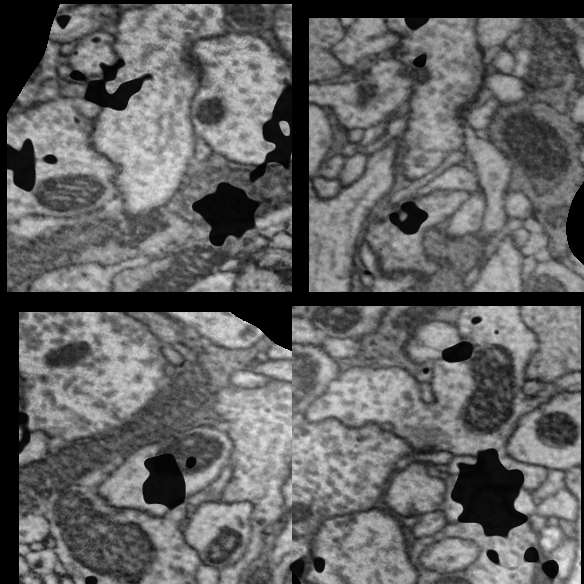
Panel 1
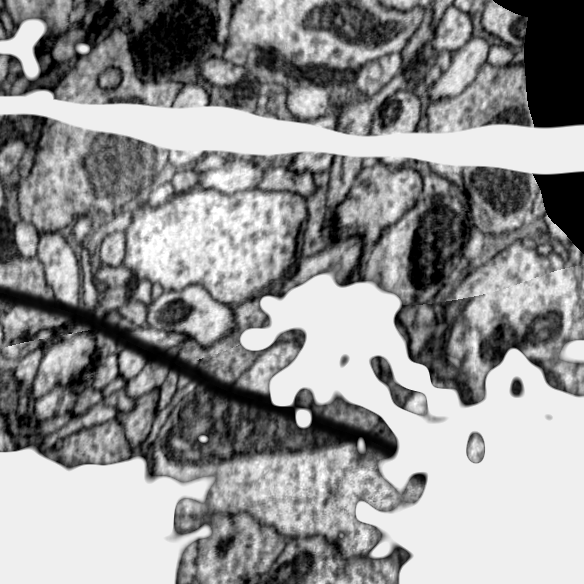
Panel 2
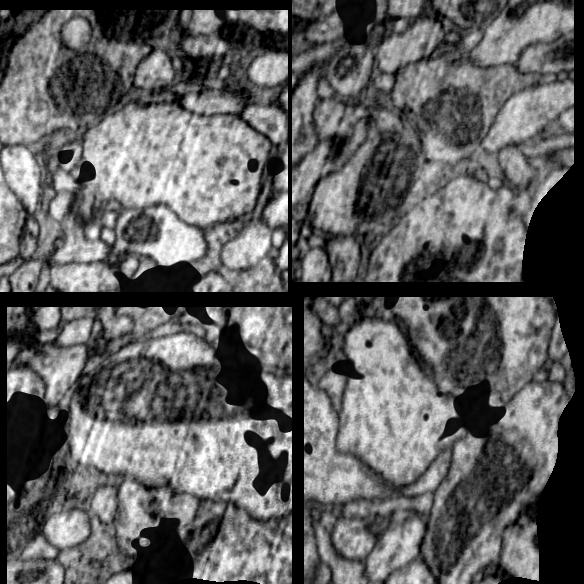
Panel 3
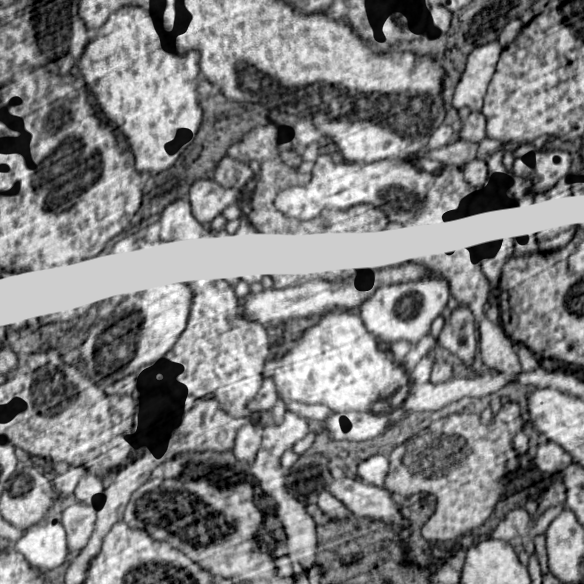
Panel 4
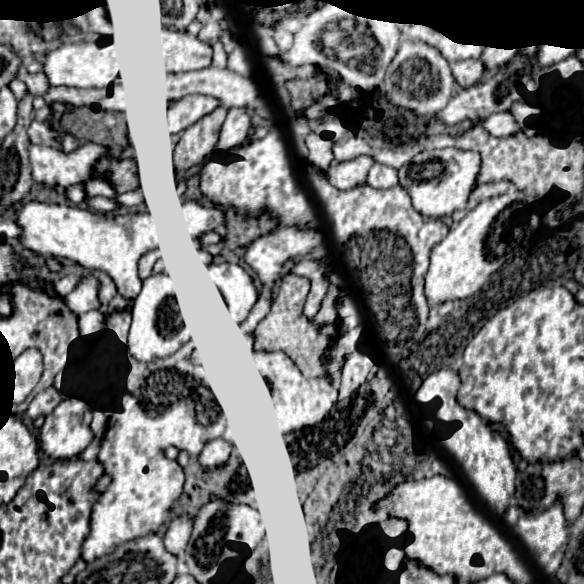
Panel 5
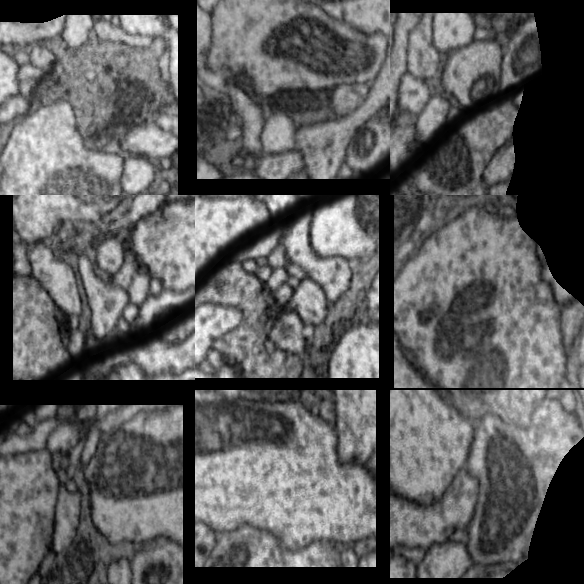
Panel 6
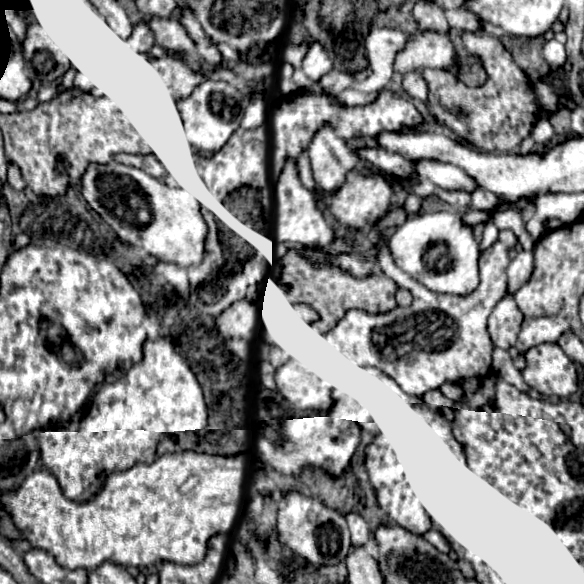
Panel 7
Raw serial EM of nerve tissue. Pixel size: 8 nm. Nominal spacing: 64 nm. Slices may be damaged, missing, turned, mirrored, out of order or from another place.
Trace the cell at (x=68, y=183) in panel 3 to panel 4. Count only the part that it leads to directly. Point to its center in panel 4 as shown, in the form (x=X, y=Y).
(x=420, y=373)

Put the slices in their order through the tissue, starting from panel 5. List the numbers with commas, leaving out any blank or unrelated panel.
5, 1, 7, 4, 6, 2, 3

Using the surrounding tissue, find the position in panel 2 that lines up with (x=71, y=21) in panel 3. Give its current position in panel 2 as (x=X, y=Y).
(x=103, y=69)

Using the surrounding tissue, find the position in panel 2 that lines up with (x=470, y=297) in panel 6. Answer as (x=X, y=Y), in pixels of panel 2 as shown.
(x=535, y=329)

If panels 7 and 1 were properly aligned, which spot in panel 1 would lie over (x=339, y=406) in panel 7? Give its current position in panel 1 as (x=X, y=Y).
(x=460, y=326)

